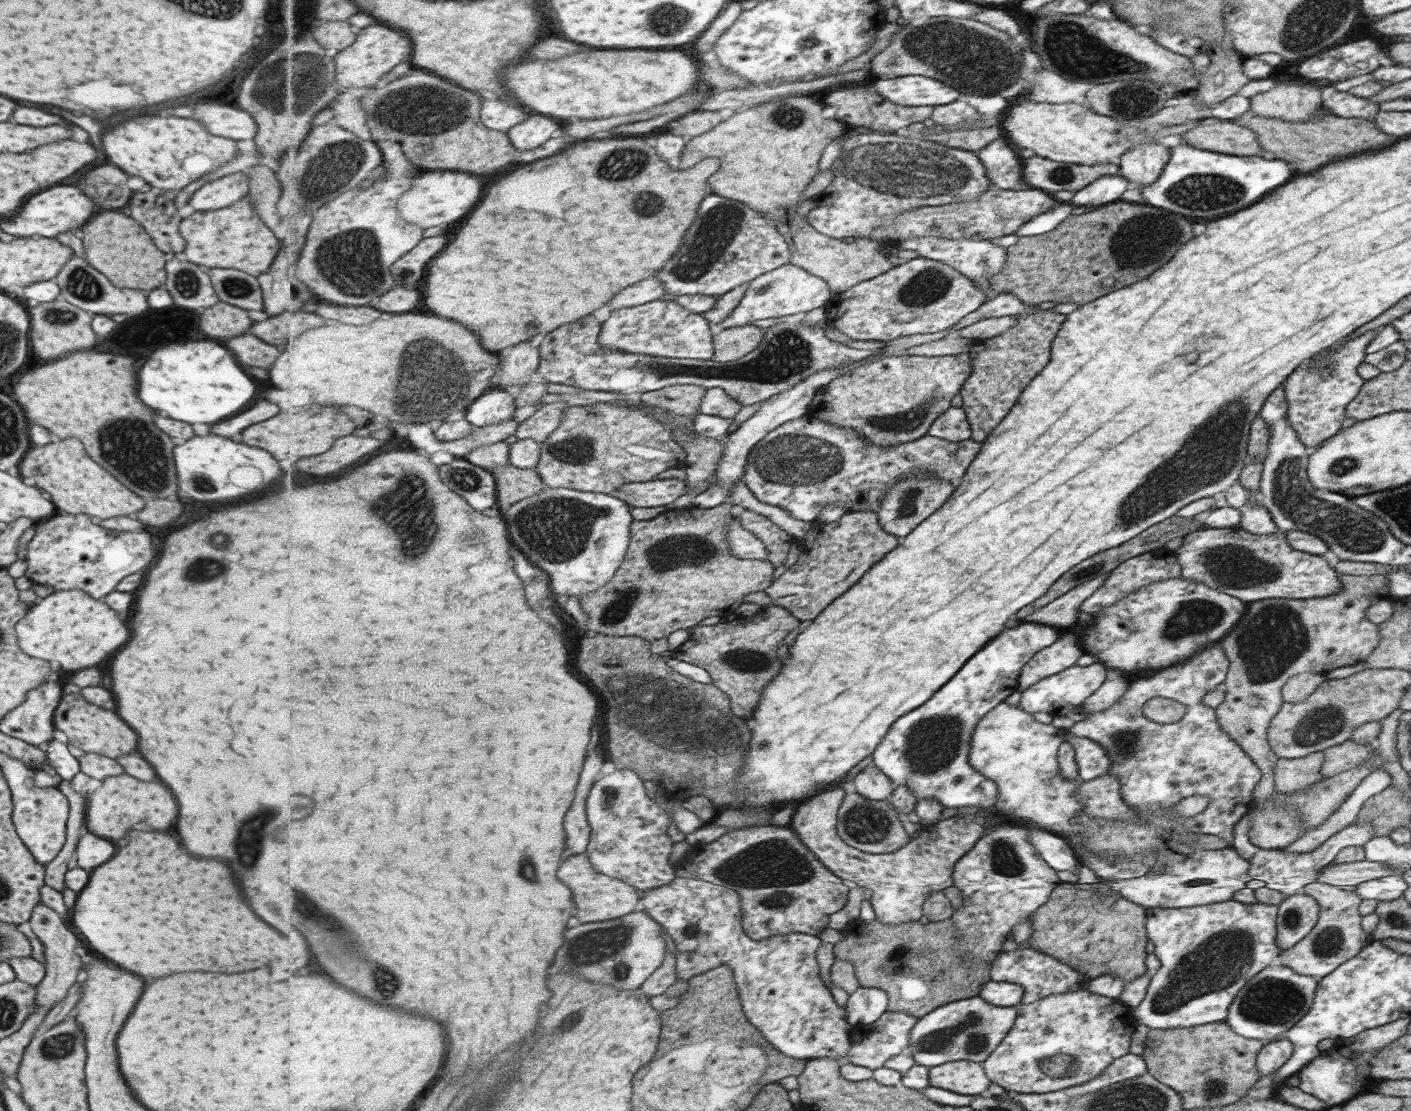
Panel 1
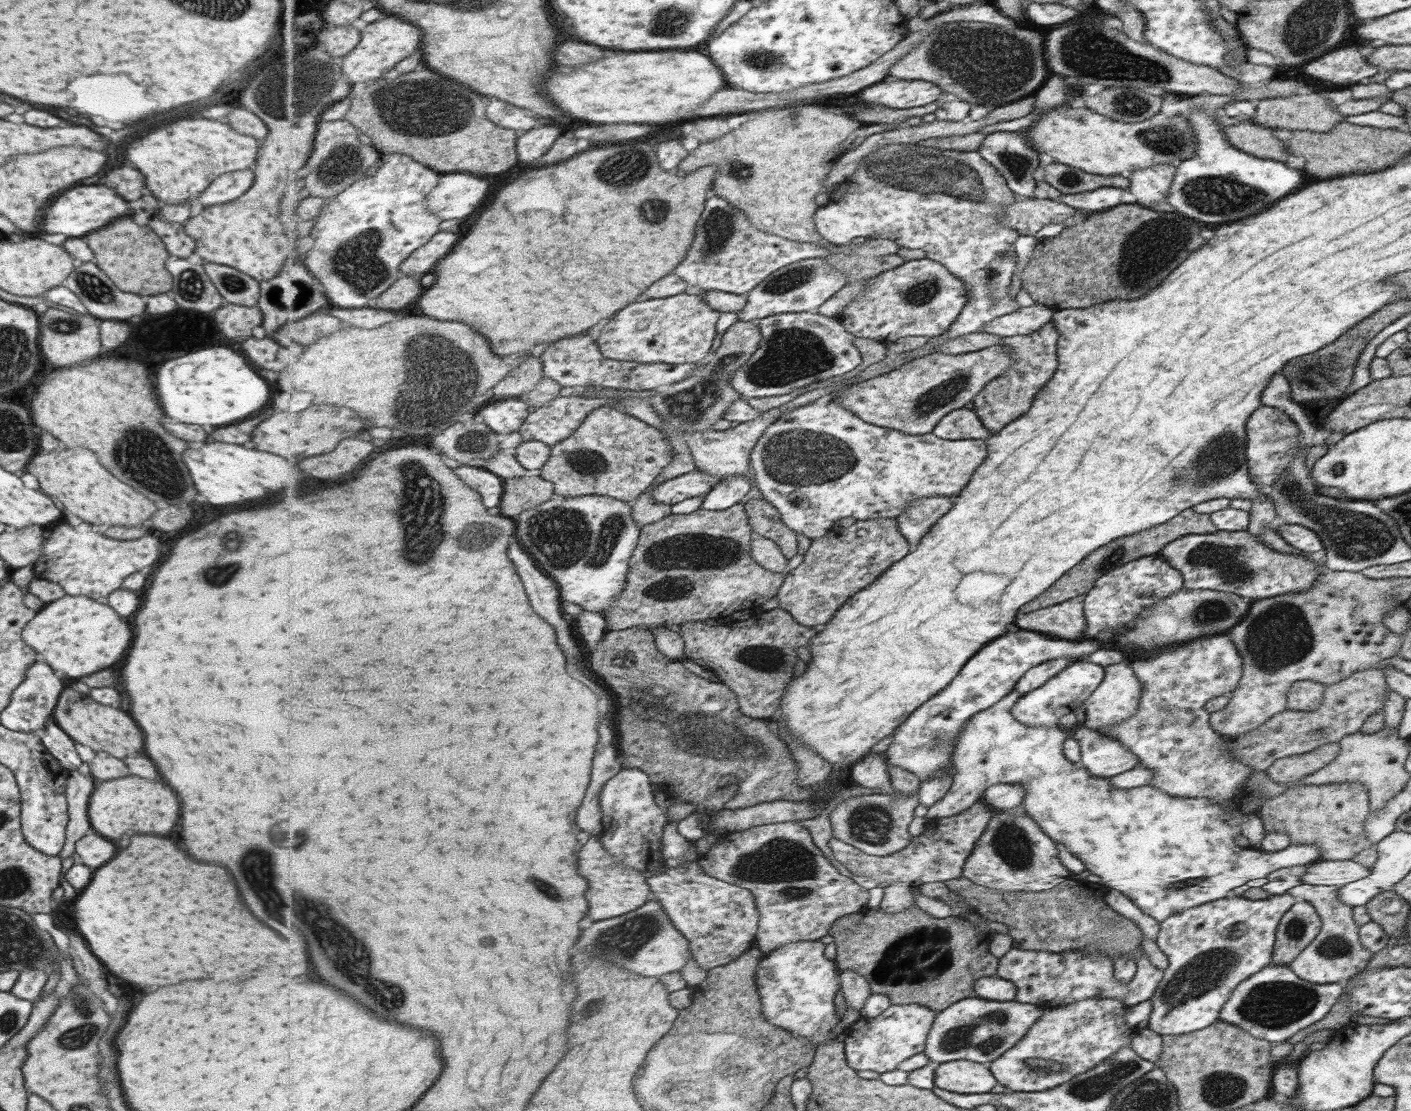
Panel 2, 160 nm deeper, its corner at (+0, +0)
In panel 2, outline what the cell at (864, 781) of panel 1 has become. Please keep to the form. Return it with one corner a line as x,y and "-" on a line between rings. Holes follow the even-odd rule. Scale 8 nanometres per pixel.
885,752
869,753
853,764
850,770
850,782
865,788
883,786
890,789
891,780
888,758

